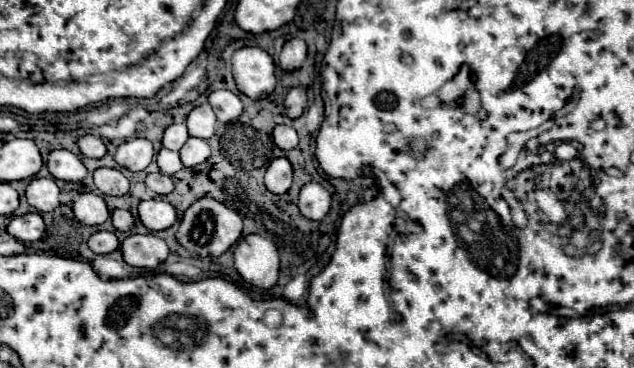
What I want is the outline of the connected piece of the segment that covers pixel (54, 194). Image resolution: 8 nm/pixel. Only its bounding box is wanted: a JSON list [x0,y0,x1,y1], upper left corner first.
[25,178,59,212]

